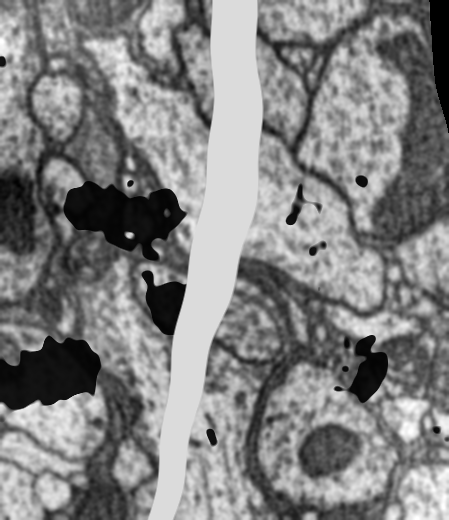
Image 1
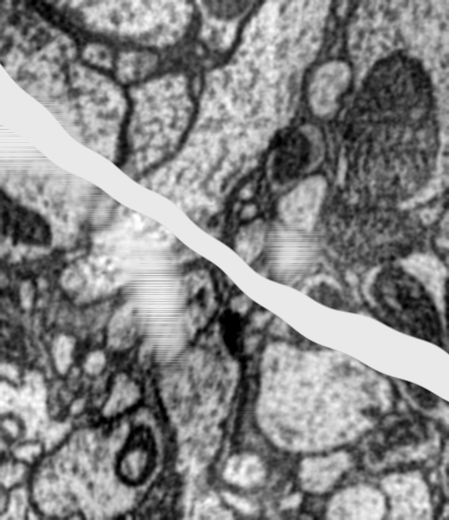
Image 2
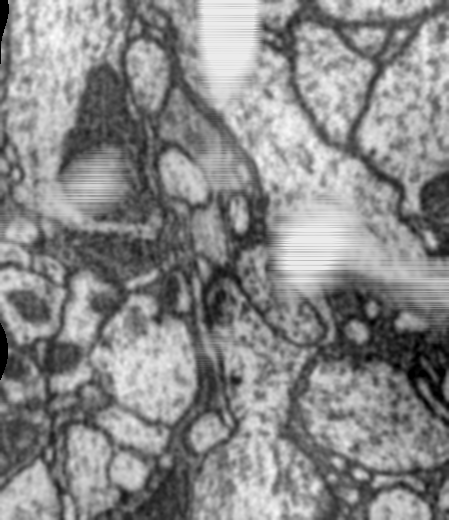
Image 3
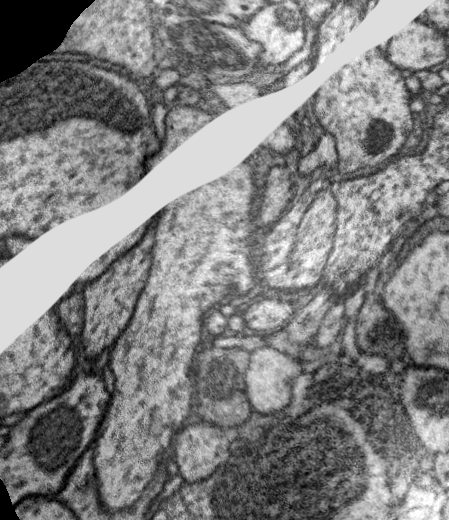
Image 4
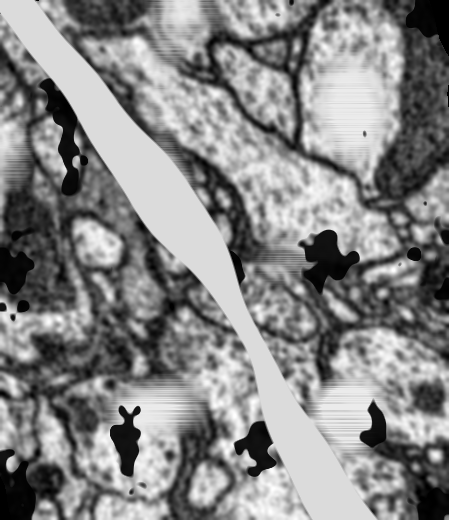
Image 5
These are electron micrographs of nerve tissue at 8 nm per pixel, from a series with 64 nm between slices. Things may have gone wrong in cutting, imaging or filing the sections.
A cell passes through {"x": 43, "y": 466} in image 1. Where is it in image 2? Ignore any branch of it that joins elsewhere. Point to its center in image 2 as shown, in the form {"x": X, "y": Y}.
{"x": 319, "y": 473}

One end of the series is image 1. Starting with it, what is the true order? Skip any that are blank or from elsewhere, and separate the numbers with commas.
1, 5, 3, 4, 2

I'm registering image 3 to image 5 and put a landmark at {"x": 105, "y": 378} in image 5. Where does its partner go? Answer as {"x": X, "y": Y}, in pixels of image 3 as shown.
{"x": 148, "y": 295}

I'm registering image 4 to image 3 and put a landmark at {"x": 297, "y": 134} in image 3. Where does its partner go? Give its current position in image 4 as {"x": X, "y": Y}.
{"x": 153, "y": 293}

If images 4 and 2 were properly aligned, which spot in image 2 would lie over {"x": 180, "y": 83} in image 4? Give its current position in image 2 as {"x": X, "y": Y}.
{"x": 35, "y": 307}

